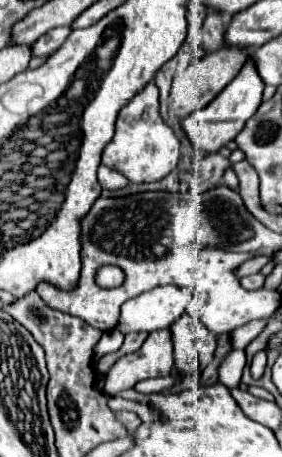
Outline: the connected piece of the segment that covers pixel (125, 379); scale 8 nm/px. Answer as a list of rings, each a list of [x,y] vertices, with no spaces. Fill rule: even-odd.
[[[157,330],[147,336],[133,356],[123,356],[105,374],[105,394],[113,396],[133,388],[139,380],[169,376],[173,370],[173,348],[169,330]]]

